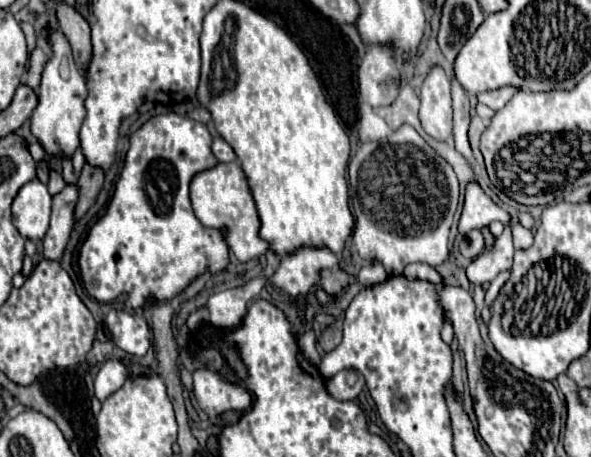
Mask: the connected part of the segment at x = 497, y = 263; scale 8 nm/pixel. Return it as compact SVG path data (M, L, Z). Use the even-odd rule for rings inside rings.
M505 225L503 233L495 239L493 249L479 255L466 268L466 275L475 286L485 282L491 282L499 275L499 272L509 270L513 263L513 239L511 239L511 227Z

